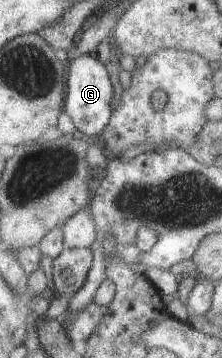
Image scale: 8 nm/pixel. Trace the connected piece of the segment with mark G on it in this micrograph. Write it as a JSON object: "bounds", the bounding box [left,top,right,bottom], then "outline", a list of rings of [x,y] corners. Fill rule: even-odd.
{"bounds":[66,54,114,137],"outline":[[[83,54],[71,61],[67,75],[67,86],[70,91],[66,96],[66,109],[75,121],[78,134],[100,137],[113,117],[114,85],[110,79],[110,71],[94,54]]]}

